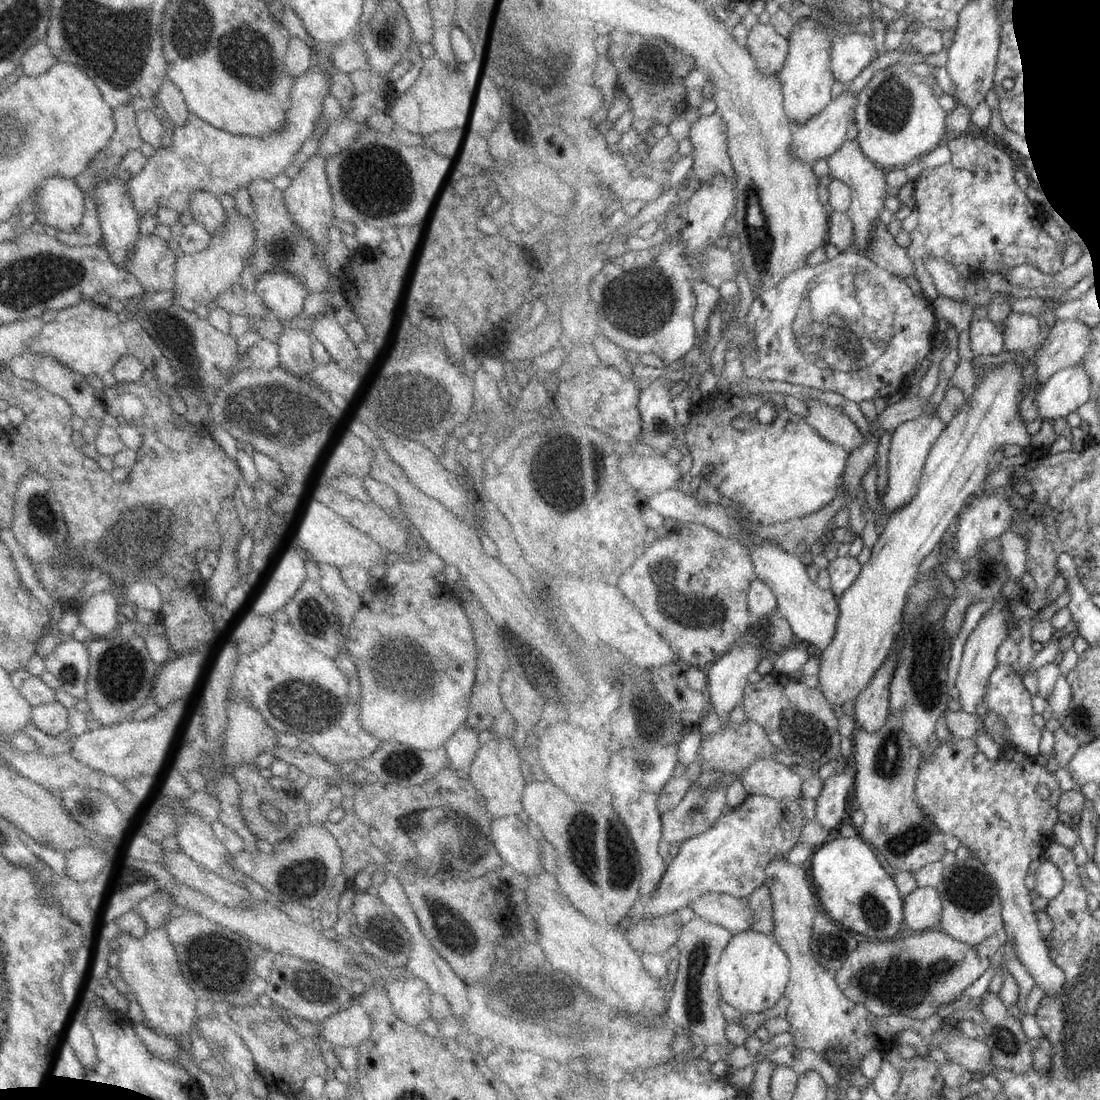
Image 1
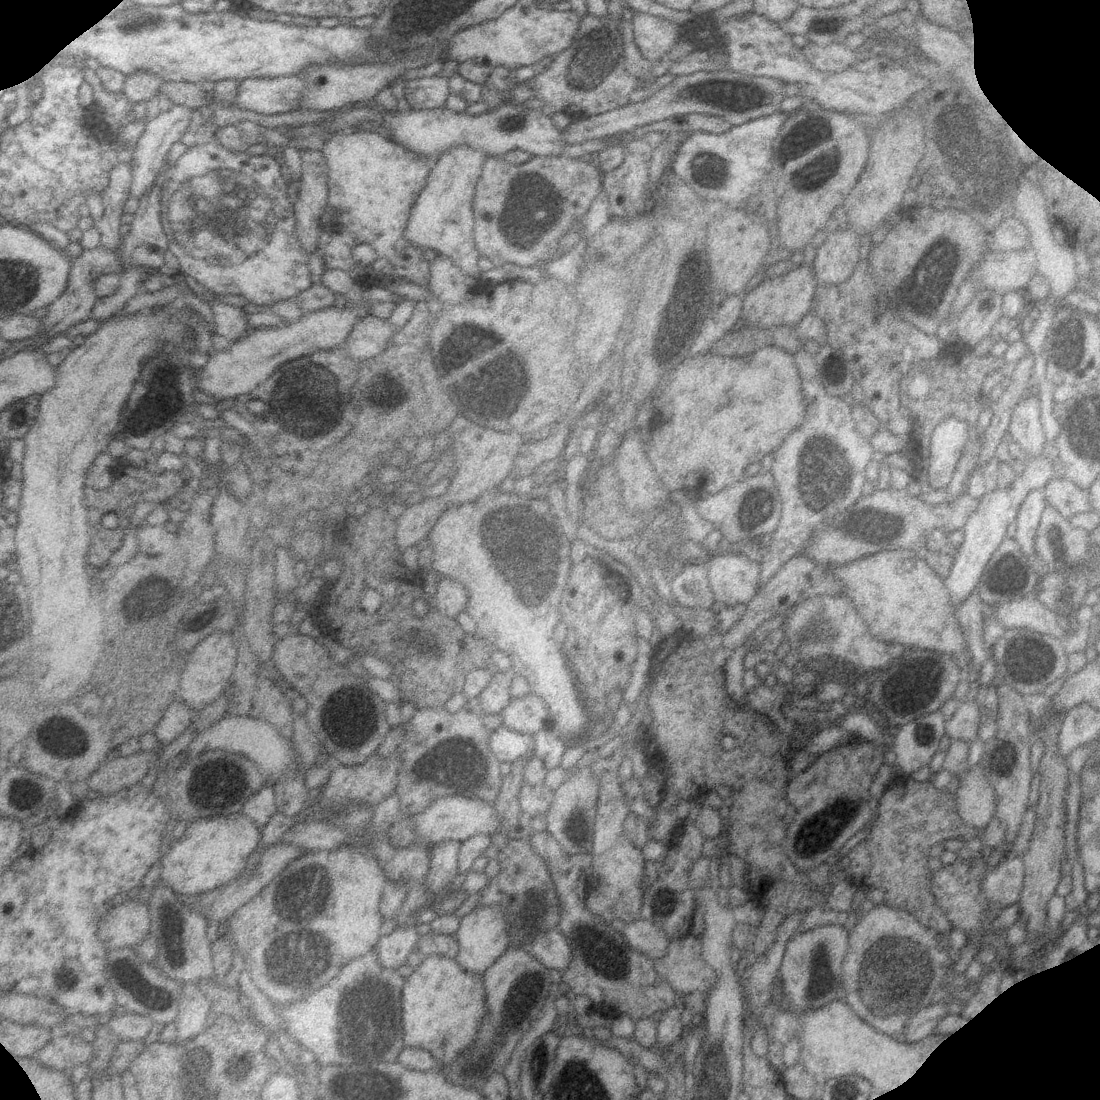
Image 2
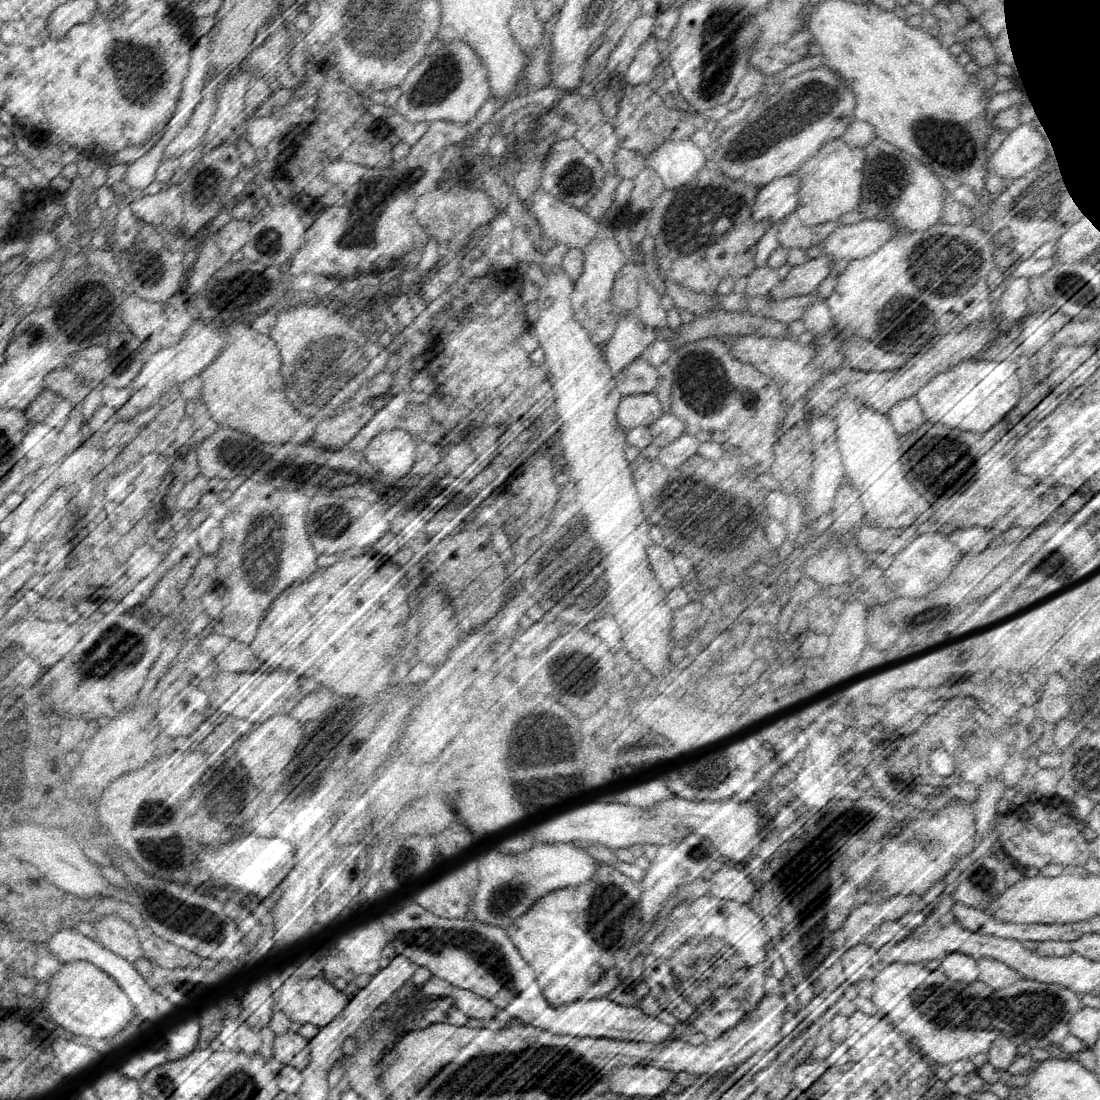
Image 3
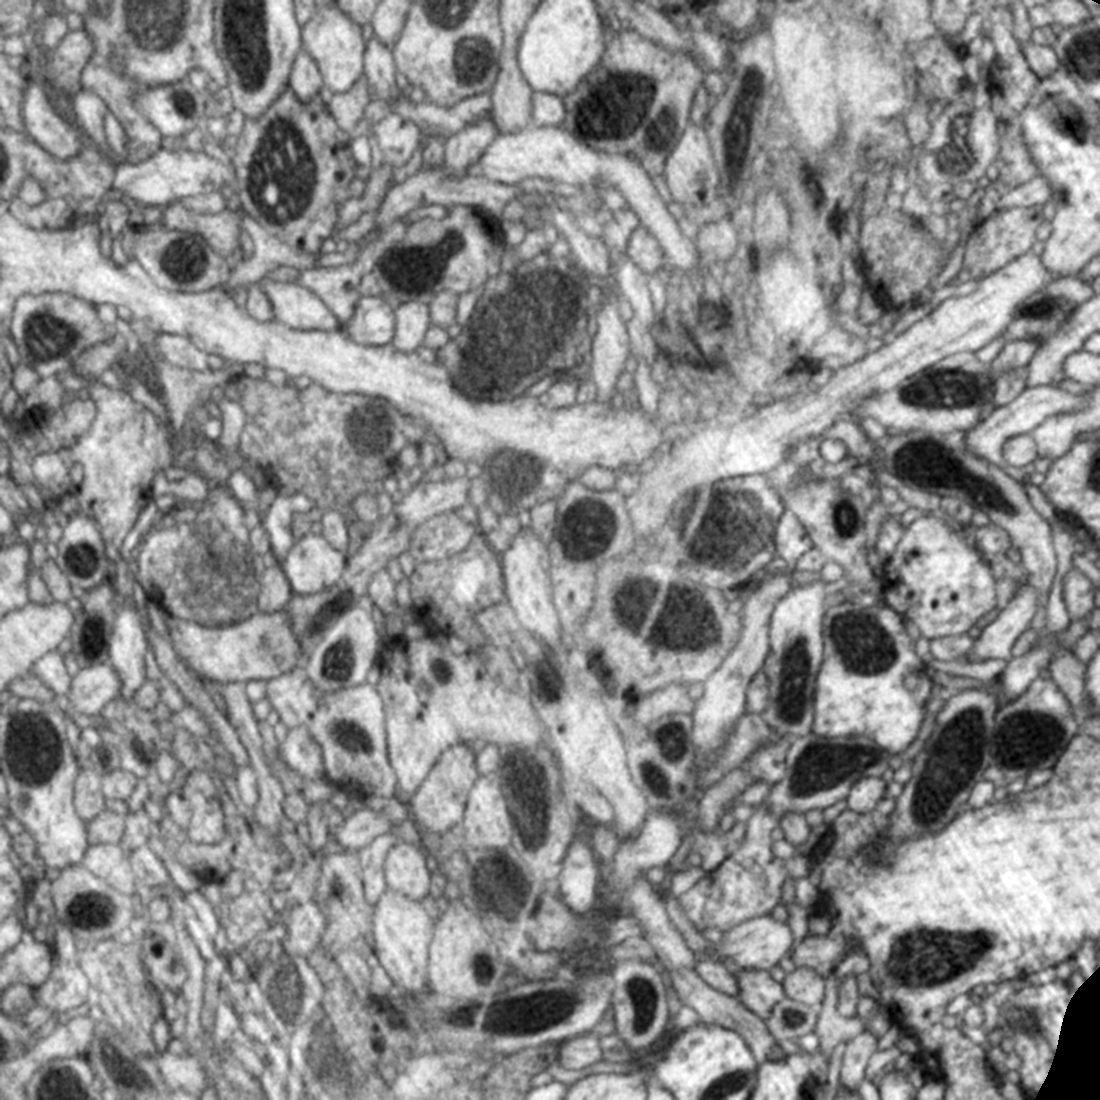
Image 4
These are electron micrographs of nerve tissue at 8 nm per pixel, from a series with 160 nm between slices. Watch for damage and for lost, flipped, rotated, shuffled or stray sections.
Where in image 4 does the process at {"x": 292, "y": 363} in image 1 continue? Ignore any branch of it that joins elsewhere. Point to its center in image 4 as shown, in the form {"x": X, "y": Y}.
{"x": 412, "y": 320}

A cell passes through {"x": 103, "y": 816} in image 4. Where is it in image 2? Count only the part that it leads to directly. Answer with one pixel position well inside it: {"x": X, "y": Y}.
{"x": 1069, "y": 500}

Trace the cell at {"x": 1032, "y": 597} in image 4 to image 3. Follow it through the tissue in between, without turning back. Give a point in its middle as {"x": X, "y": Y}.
{"x": 481, "y": 960}

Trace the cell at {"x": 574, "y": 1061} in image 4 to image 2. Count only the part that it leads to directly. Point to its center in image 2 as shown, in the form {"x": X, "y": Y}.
{"x": 834, "y": 56}

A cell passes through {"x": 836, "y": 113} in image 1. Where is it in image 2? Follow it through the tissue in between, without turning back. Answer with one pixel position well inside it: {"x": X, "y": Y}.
{"x": 17, "y": 326}

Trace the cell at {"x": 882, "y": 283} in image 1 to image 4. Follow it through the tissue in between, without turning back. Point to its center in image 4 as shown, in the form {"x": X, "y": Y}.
{"x": 936, "y": 580}

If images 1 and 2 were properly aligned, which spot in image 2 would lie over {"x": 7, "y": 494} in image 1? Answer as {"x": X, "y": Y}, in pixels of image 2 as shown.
{"x": 800, "y": 873}

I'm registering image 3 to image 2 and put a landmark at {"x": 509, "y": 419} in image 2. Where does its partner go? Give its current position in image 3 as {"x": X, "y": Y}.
{"x": 535, "y": 700}

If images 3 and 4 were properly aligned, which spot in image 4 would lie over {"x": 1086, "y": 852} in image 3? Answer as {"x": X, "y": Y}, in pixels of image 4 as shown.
{"x": 1042, "y": 200}

